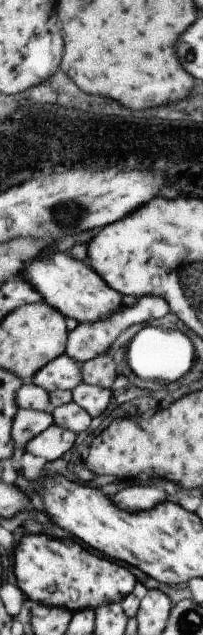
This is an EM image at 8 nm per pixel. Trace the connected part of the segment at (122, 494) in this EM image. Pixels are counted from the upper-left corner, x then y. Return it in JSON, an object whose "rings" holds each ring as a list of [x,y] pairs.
{"rings":[[[131,486],[131,488],[123,488],[123,490],[115,492],[113,496],[109,496],[109,500],[119,510],[137,512],[137,510],[149,510],[149,508],[153,508],[155,504],[163,502],[165,496],[155,486]]]}

